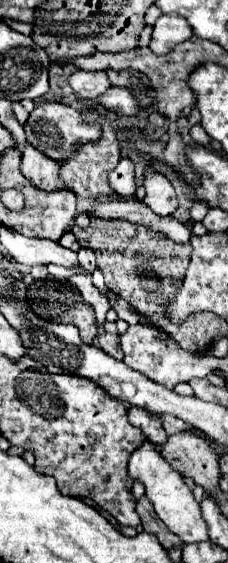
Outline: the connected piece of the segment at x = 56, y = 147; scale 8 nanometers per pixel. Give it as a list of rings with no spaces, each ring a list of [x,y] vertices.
[[[42,102],[38,104],[30,116],[28,122],[24,124],[26,130],[26,138],[28,142],[38,148],[40,152],[46,152],[52,160],[62,162],[70,156],[70,152],[74,150],[74,144],[84,144],[88,140],[98,140],[100,138],[100,128],[98,124],[86,124],[80,118],[80,112],[64,102]]]

